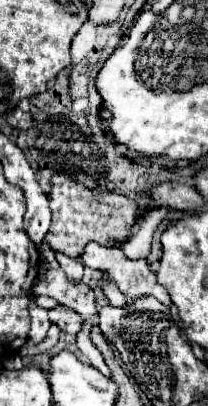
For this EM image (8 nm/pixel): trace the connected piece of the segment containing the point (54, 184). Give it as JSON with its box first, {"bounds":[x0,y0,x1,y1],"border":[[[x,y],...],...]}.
{"bounds":[44,172,144,258],"border":[[[54,172],[50,180],[50,192],[46,196],[52,210],[52,224],[44,236],[44,242],[52,250],[62,252],[70,258],[80,258],[88,242],[96,242],[108,248],[120,246],[124,240],[130,238],[130,230],[134,230],[144,218],[144,214],[138,216],[138,202],[116,192],[86,188],[70,172]]]}

